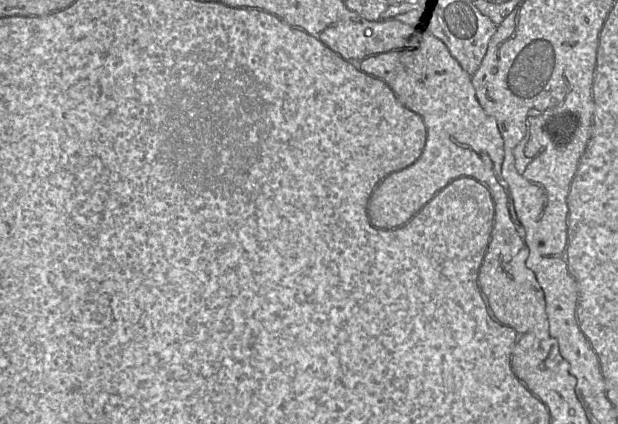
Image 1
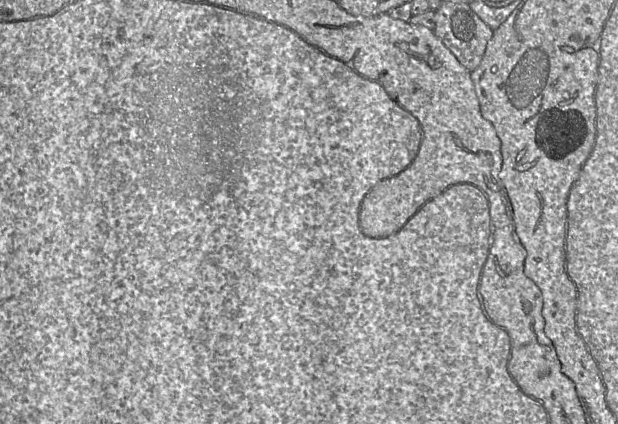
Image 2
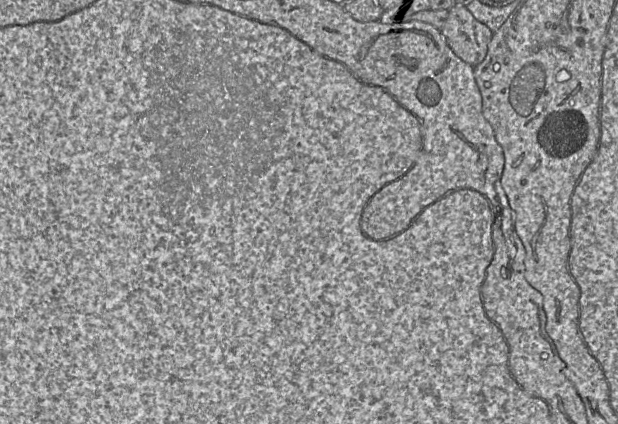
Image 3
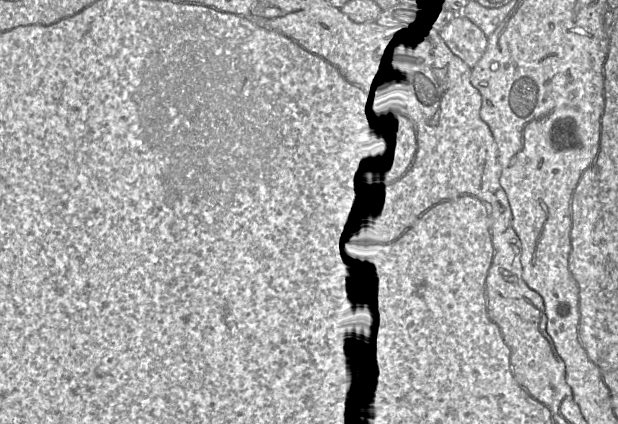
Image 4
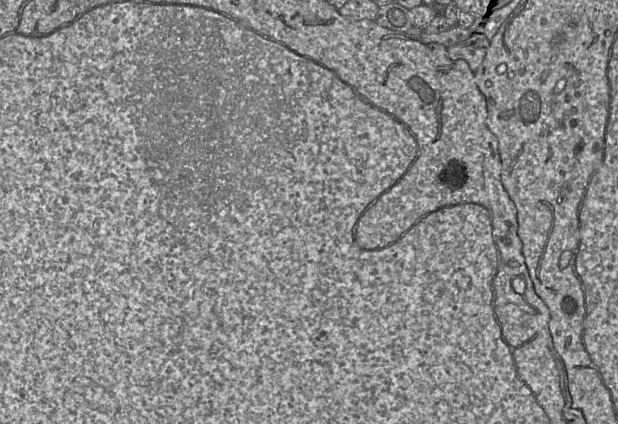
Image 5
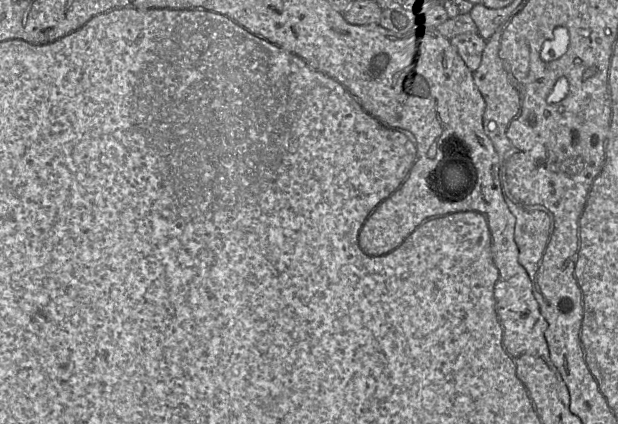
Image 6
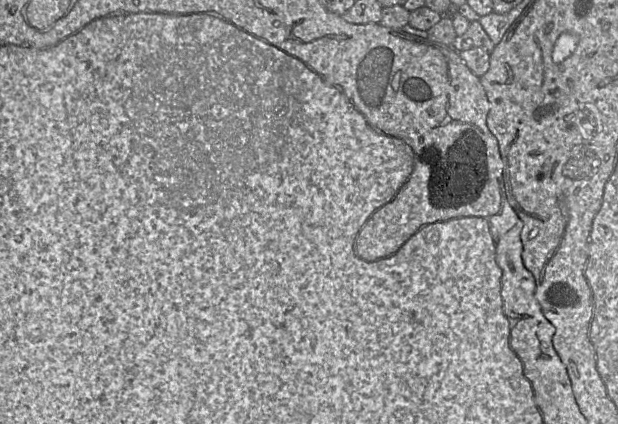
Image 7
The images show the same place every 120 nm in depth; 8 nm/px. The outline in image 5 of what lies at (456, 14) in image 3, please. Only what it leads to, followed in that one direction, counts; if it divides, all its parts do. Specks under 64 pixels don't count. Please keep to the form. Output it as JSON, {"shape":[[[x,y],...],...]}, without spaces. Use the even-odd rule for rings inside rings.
{"shape":[[[471,29],[465,30],[447,44],[449,53],[462,60],[473,72],[479,68],[488,47],[489,42]]]}

